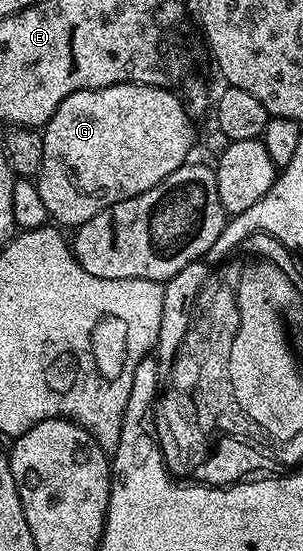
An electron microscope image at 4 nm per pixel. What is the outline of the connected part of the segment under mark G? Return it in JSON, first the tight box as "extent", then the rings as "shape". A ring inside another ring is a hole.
{"extent":[36,85,194,226],"shape":[[[109,85],[103,89],[76,91],[56,107],[52,119],[41,130],[44,159],[36,178],[40,199],[49,213],[49,220],[59,226],[83,225],[92,215],[110,209],[129,197],[156,187],[172,171],[187,164],[194,145],[192,114],[178,97],[166,87],[156,85]]]}

